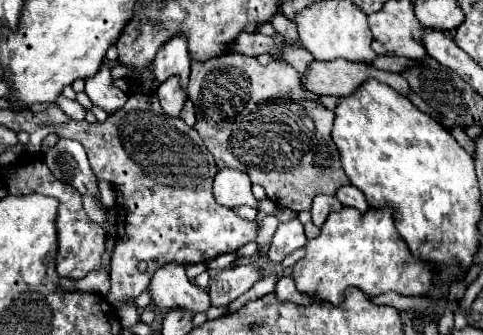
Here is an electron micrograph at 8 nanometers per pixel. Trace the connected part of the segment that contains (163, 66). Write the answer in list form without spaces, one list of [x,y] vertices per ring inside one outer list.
[[[174,36],[166,42],[154,58],[154,76],[158,82],[166,82],[170,76],[178,76],[180,88],[186,90],[190,74],[190,56],[186,48],[186,38]]]

